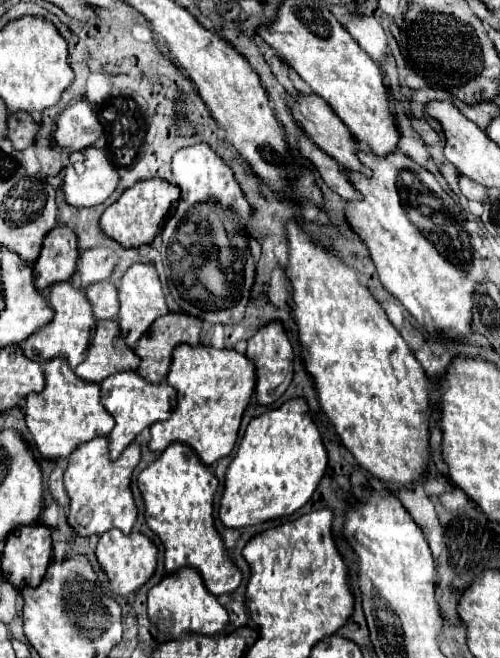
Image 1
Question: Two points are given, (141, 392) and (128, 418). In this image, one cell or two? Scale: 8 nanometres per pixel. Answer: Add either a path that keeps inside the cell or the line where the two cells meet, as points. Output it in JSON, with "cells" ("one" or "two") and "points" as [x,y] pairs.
{"cells":"one","points":[[128,406]]}

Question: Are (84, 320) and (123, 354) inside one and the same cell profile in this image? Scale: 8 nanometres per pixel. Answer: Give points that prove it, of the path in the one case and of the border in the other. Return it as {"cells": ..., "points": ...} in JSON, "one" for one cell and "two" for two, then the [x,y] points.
{"cells":"two","points":[[75,370],[86,359],[86,352],[88,352],[90,344],[94,339],[96,328],[98,327],[98,320]]}

